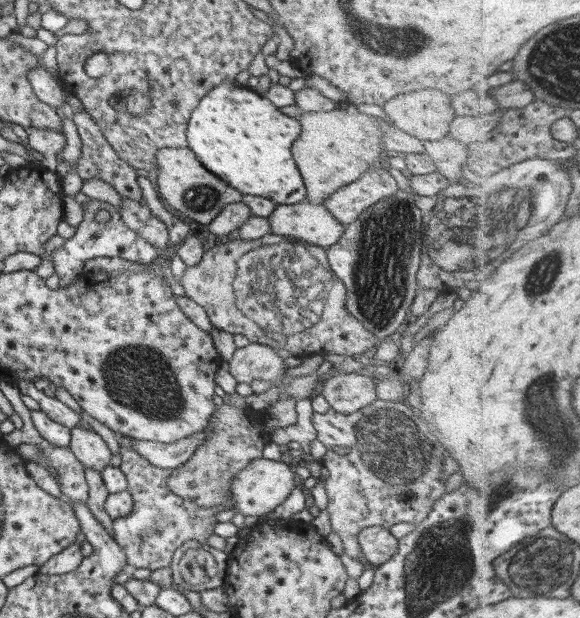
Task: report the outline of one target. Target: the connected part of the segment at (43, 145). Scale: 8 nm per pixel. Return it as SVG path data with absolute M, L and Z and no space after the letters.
M24 128L27 136L26 147L38 151L42 154L40 163L44 167L53 169L56 163L55 154L64 147L65 135L60 130L50 130L50 128Z

